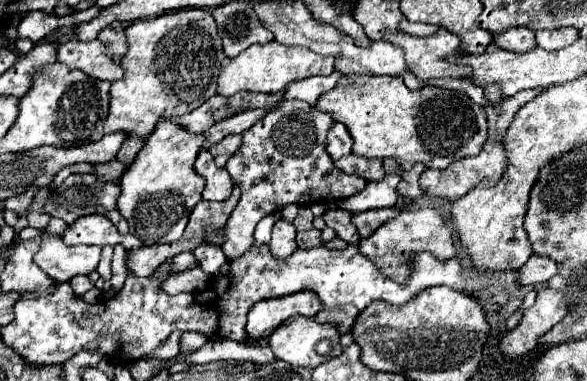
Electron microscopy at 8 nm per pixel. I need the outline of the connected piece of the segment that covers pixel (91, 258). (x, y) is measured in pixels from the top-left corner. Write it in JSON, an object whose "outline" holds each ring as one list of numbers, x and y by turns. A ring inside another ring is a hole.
{"outline":[[42,235,40,251,34,255,34,263,50,275,56,283,64,283,74,275,90,275,100,261,100,247,68,247,60,235]]}

